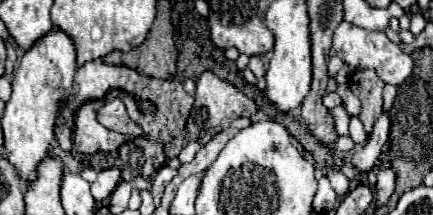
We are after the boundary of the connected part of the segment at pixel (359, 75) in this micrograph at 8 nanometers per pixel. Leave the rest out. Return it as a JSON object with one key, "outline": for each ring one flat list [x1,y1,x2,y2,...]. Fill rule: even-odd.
{"outline":[[356,70,350,76,348,86,362,102,362,112,358,114,358,118,362,120,364,130,370,134,374,122,378,120,378,112,382,112,384,80,378,78,374,70]]}

